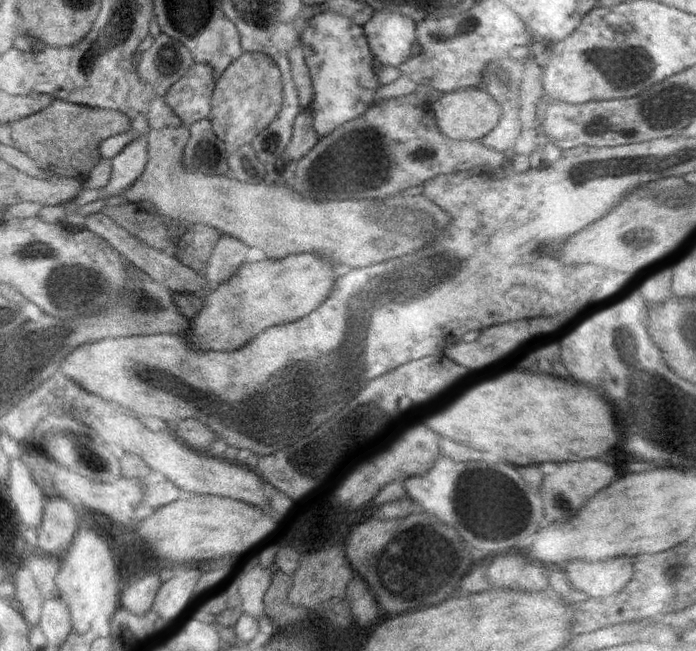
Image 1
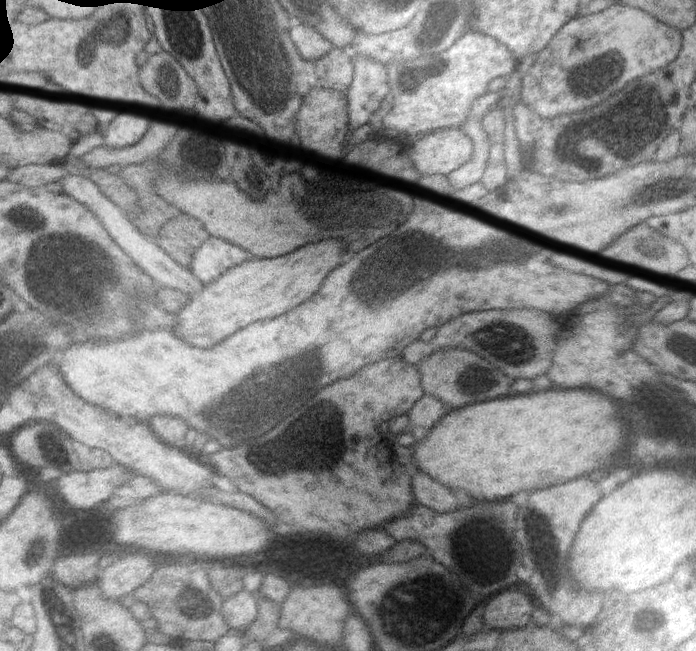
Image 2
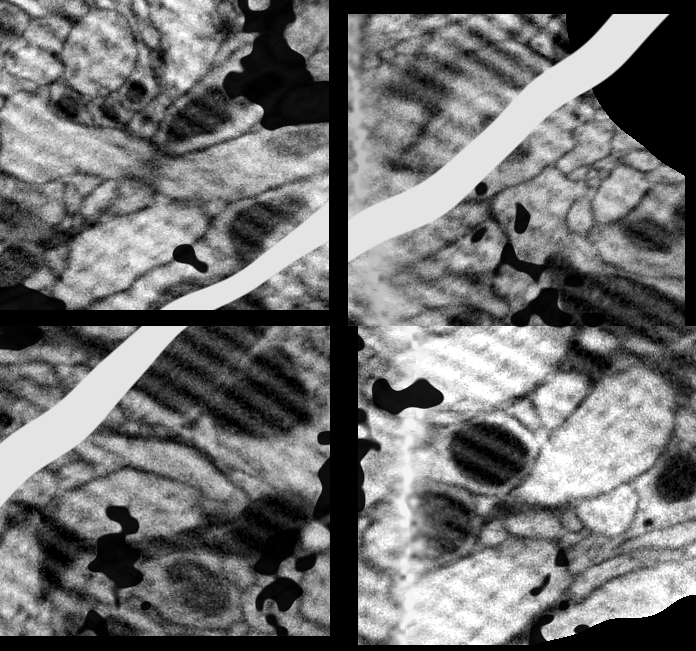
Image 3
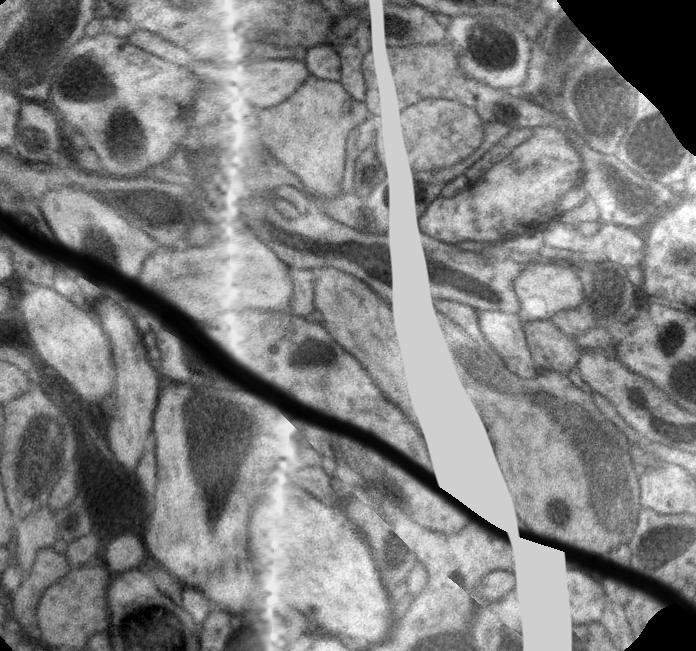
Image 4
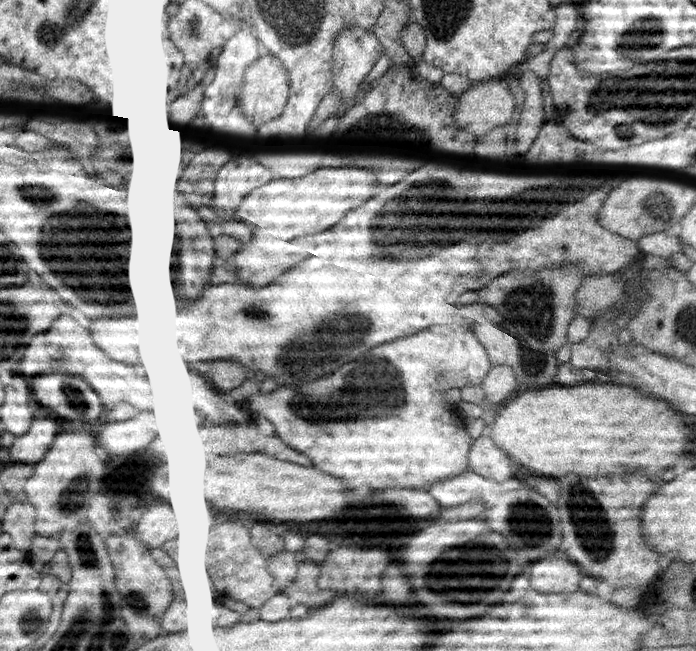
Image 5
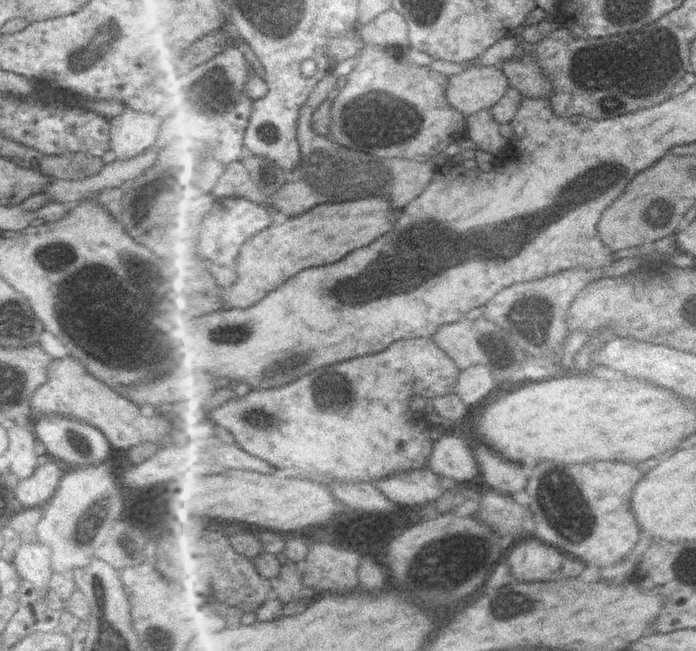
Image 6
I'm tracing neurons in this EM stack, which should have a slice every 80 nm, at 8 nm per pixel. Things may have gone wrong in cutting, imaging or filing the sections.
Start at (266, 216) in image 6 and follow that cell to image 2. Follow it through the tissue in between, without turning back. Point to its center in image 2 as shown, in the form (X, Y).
(218, 255)

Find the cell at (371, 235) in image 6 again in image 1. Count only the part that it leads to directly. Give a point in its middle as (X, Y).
(274, 291)

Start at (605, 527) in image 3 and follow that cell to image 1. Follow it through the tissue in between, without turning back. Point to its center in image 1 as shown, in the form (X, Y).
(599, 579)

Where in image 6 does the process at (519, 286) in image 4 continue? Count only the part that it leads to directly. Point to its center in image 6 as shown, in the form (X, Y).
(478, 89)

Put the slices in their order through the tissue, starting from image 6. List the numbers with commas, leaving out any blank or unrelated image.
6, 5, 2, 1, 3, 4

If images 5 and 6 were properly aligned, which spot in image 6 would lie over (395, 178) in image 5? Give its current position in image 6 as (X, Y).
(388, 212)

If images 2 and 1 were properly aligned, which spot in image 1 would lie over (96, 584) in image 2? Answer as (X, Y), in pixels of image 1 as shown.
(159, 597)

